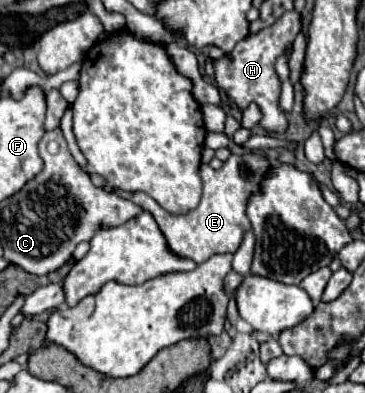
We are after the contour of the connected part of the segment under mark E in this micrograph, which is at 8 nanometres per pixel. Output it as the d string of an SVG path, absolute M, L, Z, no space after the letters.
M230 154L230 158L224 162L220 170L214 170L208 164L202 164L200 166L200 178L204 184L202 200L198 208L190 210L188 214L178 214L178 216L162 210L158 202L144 192L124 192L120 189L116 189L115 192L136 202L138 206L142 206L146 212L150 212L156 218L164 238L168 240L168 250L172 254L190 258L196 264L202 264L204 260L208 260L214 254L228 254L228 252L234 254L238 250L242 236L244 236L244 228L240 224L250 224L244 212L248 196L254 190L258 190L258 182L264 176L268 166L270 164L260 154L246 154L246 156Z

